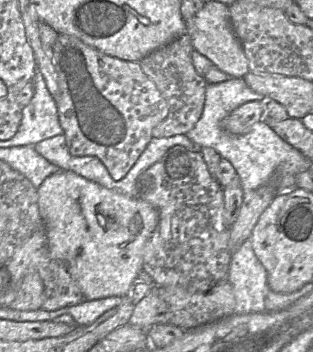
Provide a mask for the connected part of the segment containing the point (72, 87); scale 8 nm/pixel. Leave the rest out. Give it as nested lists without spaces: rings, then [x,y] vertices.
[[[58,34],[52,50],[59,85],[55,102],[69,153],[73,156],[98,158],[111,177],[119,181],[133,167],[153,138],[153,128],[167,117],[167,102],[154,82],[142,71],[139,62],[106,55],[67,34]]]

